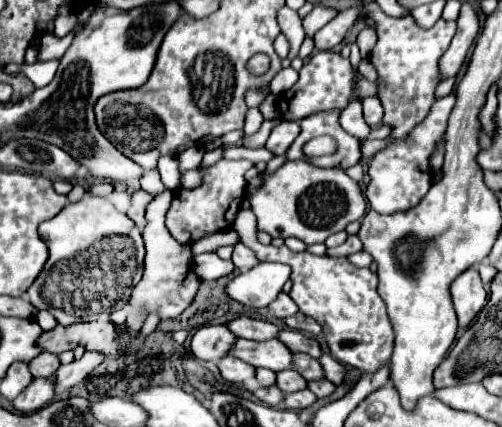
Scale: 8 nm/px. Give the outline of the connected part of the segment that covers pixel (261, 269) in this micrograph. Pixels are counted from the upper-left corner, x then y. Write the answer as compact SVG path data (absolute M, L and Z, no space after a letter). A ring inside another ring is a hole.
M261 262L255 268L237 274L225 286L225 294L243 306L265 308L277 298L287 280L289 280L287 264Z

